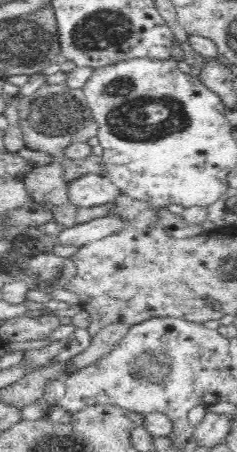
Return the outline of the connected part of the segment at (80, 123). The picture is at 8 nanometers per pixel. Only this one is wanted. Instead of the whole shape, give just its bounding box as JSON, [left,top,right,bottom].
[19,83,108,188]

